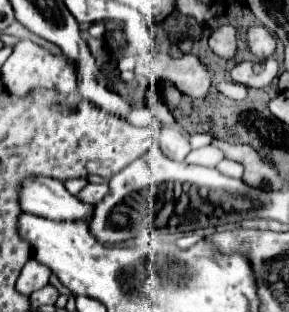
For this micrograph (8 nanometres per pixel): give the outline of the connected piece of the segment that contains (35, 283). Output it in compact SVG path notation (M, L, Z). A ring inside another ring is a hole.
M30 259L18 277L16 289L24 295L30 295L30 293L42 289L48 283L50 275L52 275L52 271L48 271L48 267L44 267L42 263L36 263L36 259Z

